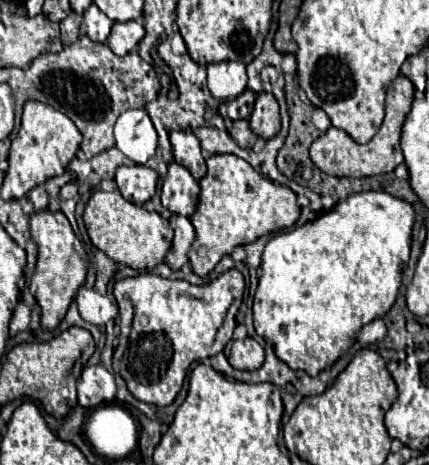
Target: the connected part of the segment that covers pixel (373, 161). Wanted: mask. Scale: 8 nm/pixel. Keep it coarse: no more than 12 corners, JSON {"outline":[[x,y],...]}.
{"outline":[[399,75],[375,137],[361,145],[329,127],[311,145],[327,175],[367,177],[403,163],[401,127],[413,83]]}

